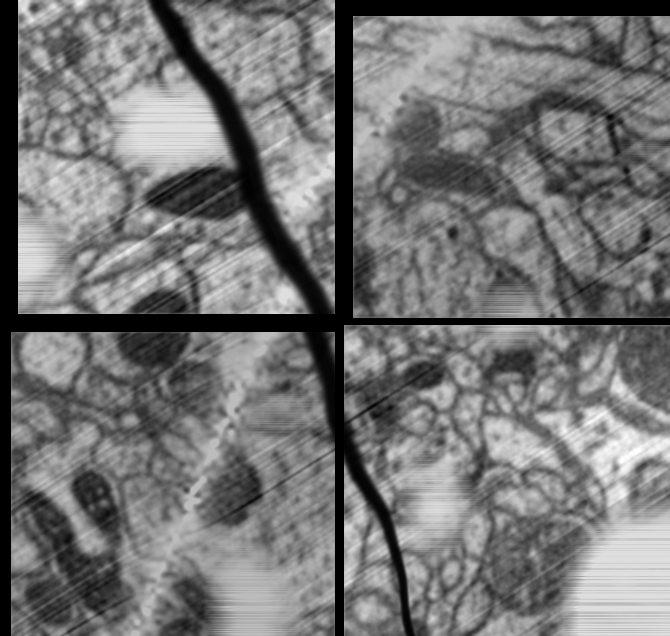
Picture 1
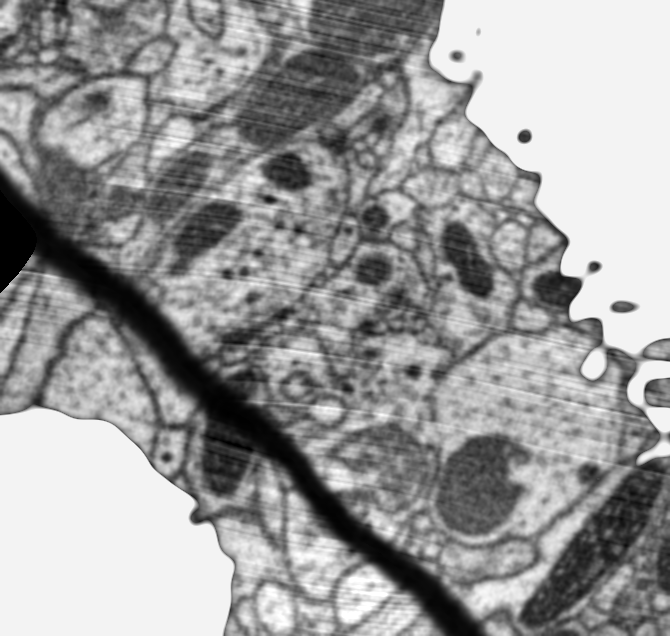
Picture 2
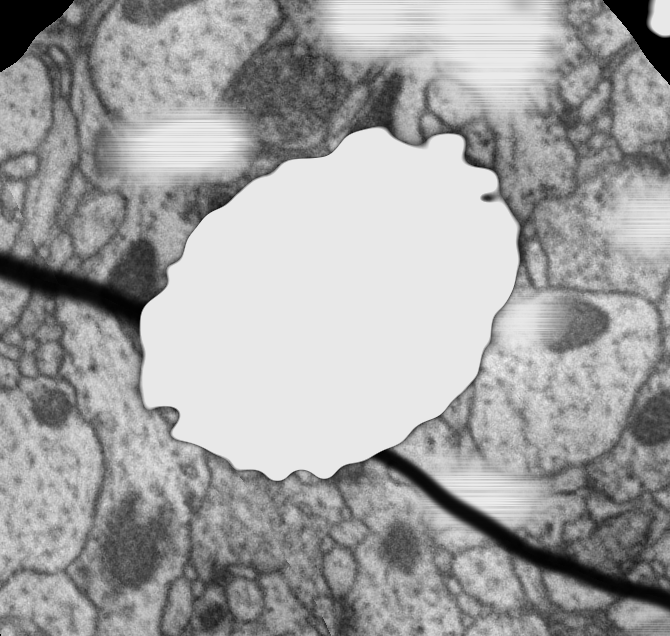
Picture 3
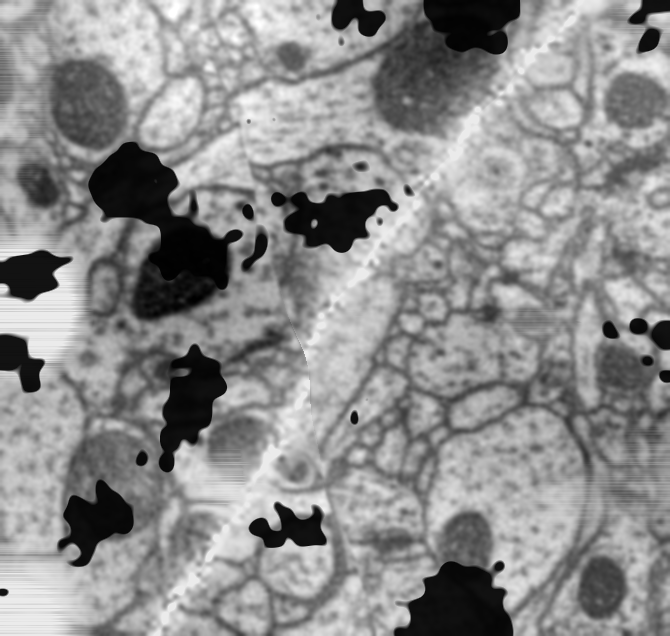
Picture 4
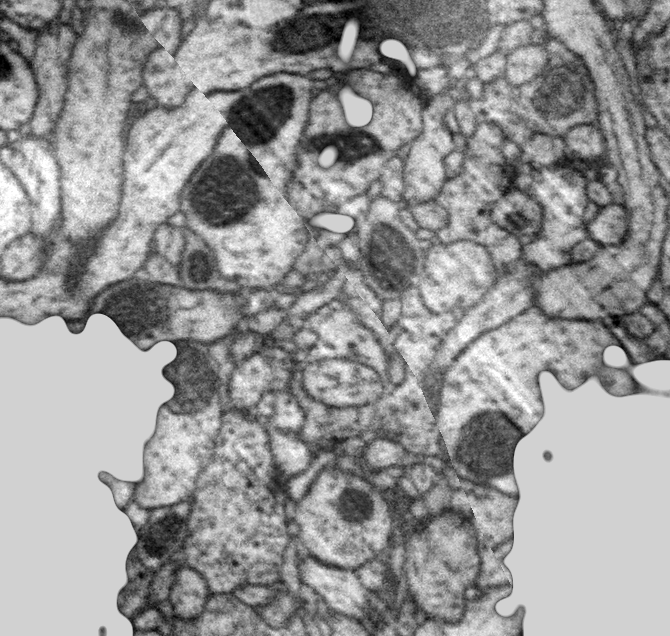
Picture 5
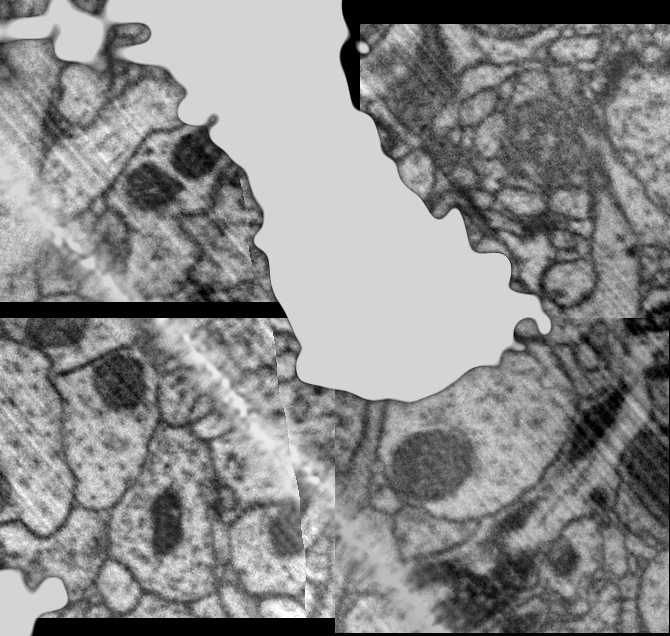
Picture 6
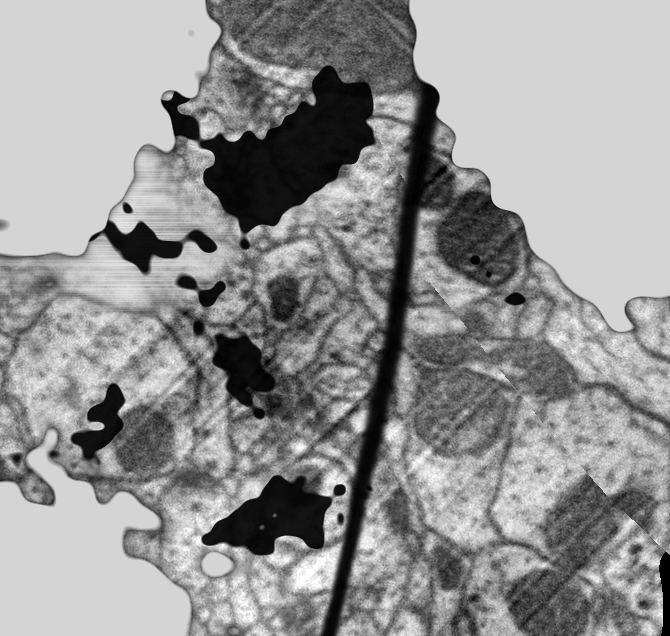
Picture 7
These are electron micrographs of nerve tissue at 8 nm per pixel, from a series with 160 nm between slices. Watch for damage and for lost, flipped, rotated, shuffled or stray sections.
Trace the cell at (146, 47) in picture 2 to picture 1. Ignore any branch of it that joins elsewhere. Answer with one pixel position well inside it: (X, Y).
(645, 181)

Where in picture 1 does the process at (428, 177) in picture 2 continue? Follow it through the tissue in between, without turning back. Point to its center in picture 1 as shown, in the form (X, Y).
(469, 407)

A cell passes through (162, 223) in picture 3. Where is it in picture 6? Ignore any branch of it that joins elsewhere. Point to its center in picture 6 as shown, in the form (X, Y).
(174, 175)

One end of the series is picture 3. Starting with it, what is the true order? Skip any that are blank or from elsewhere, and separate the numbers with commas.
3, 4, 7, 5, 6, 1, 2

